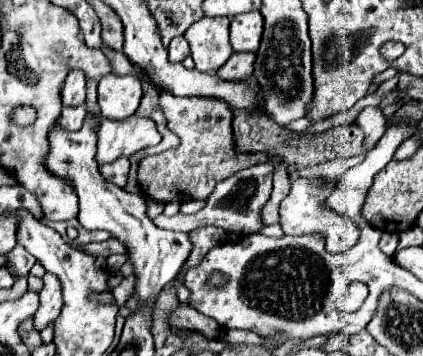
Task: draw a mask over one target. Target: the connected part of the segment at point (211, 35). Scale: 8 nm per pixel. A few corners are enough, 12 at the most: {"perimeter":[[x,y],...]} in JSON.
{"perimeter":[[227,17],[185,31],[197,71],[215,73],[233,53]]}

